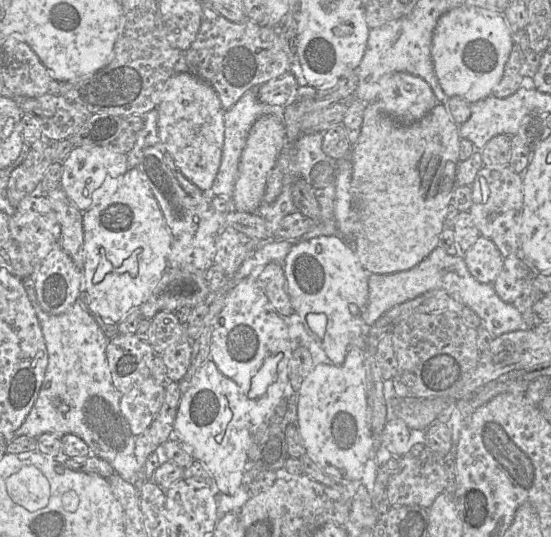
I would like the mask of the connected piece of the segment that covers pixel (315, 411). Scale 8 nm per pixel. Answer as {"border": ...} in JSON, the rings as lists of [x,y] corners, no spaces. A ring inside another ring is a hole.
{"border":[[[350,347],[341,366],[317,364],[304,379],[298,394],[297,428],[306,454],[329,476],[335,480],[360,482],[364,467],[374,450],[374,440],[370,422],[365,389],[365,351]]]}

